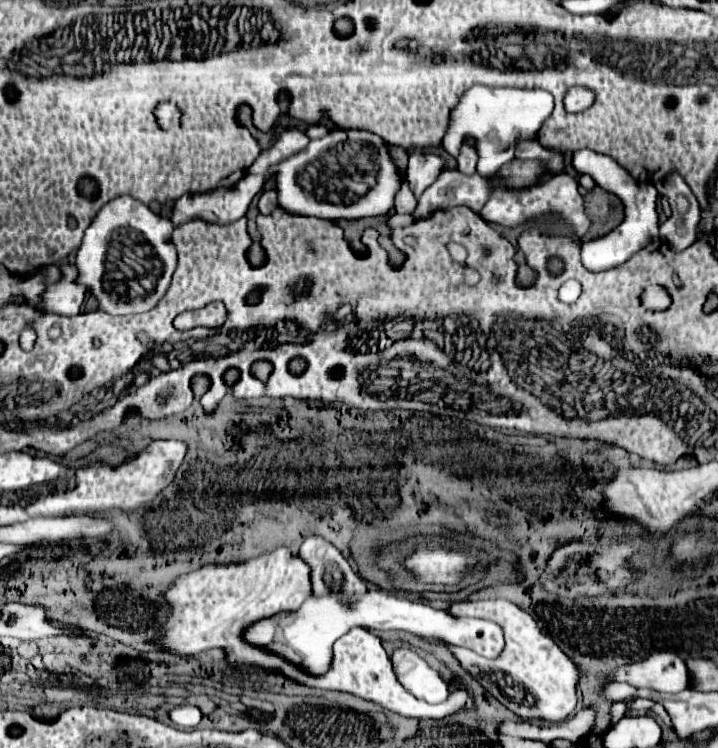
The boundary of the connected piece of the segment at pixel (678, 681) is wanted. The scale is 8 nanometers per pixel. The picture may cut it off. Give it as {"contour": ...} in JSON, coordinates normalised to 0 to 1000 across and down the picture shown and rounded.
{"contour":[[[918,869],[877,890],[858,893],[855,912],[875,912],[883,920],[908,920],[916,925],[950,925],[964,920],[961,898],[939,869]]]}

